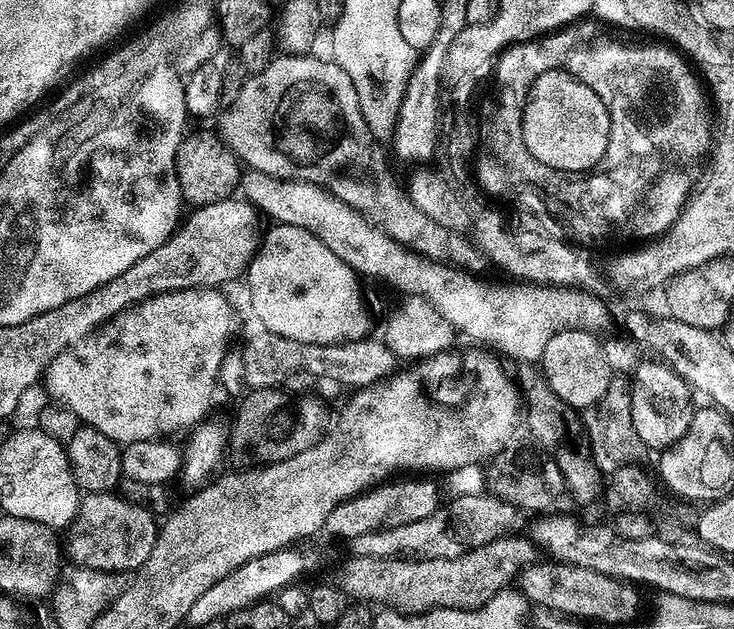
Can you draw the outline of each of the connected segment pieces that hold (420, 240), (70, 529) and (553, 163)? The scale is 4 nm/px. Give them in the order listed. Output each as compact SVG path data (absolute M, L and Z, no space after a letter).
M280 54L270 61L266 70L253 72L247 79L248 81L245 79L240 85L238 99L218 116L218 135L241 165L247 166L253 172L270 174L274 178L301 180L326 189L332 196L342 198L346 206L358 210L358 214L362 214L371 224L382 229L387 236L428 260L447 262L473 274L483 273L483 268L489 267L488 257L471 241L463 243L456 240L460 238L454 238L452 232L414 206L405 185L396 181L396 176L388 165L389 153L385 145L377 140L370 126L366 126L366 118L362 118L362 110L358 106L354 82L350 82L350 74L346 74L342 66L318 62L316 57L309 54Z
M90 492L80 501L80 509L72 523L66 529L66 556L72 559L71 563L76 566L102 570L103 572L114 572L117 574L135 573L150 558L150 550L154 550L156 533L158 531L158 520L148 513L145 506L134 506L126 502L119 494L112 492Z
M550 70L533 82L528 98L524 101L522 138L525 148L537 162L553 167L555 171L584 174L595 169L606 154L607 139L610 138L611 115L609 105L590 86L586 86L568 70Z

